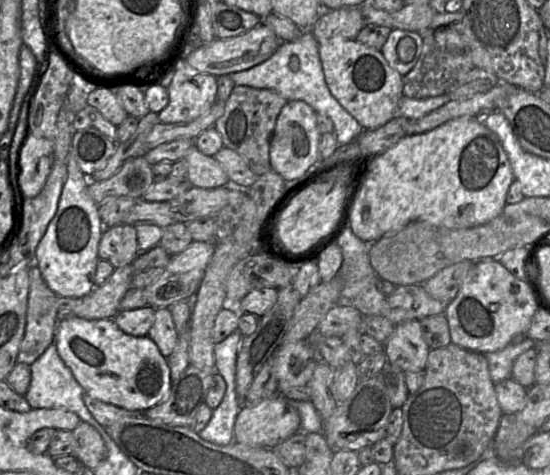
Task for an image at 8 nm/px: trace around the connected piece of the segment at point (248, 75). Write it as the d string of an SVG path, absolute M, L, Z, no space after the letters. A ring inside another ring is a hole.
M302 32L293 41L281 42L274 54L262 63L227 75L233 80L235 86L269 89L277 92L287 101L301 100L307 103L316 113L323 114L332 120L338 145L355 140L364 130L329 91L319 57L318 42L312 32Z

